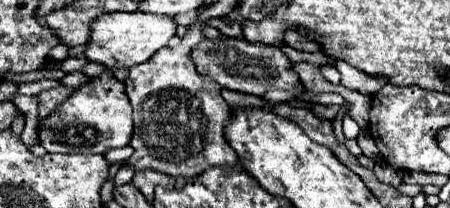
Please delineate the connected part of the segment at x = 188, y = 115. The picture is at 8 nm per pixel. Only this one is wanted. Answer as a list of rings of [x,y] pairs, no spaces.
[[[201,21],[193,23],[187,29],[191,33],[187,33],[177,47],[163,47],[147,63],[141,63],[141,65],[135,65],[129,69],[129,75],[125,79],[125,91],[127,91],[127,97],[133,107],[135,125],[133,125],[133,135],[131,135],[131,143],[129,143],[133,147],[133,155],[129,157],[127,165],[131,165],[135,169],[149,167],[149,169],[173,175],[173,177],[183,175],[185,179],[199,175],[201,171],[205,171],[211,165],[231,165],[231,167],[237,165],[237,155],[223,135],[223,127],[225,127],[227,119],[231,117],[231,107],[219,95],[221,87],[215,81],[211,81],[209,77],[199,75],[189,57],[191,47],[203,39],[201,29],[203,29]]]

